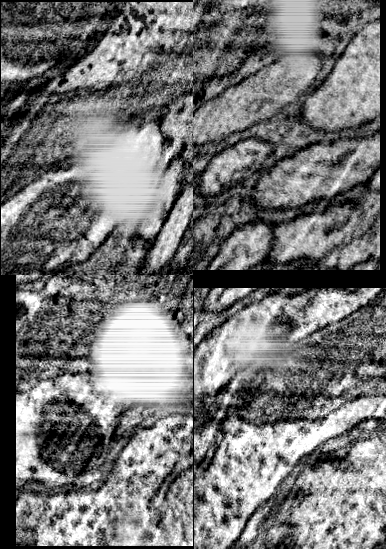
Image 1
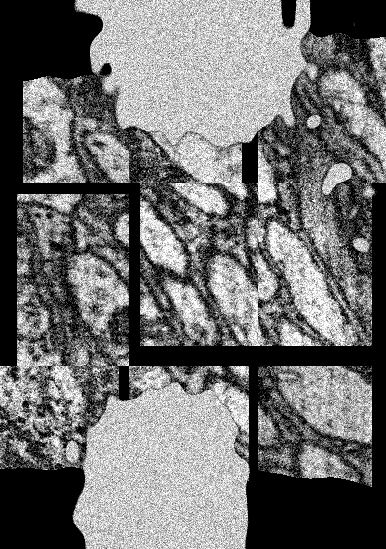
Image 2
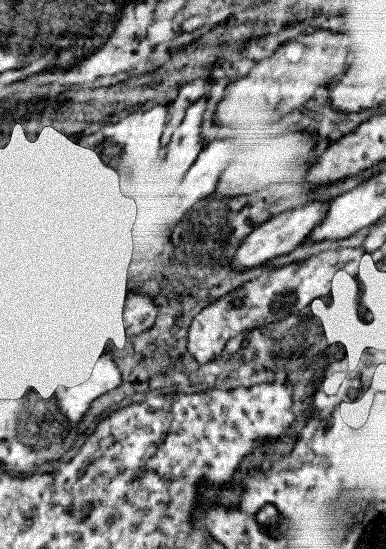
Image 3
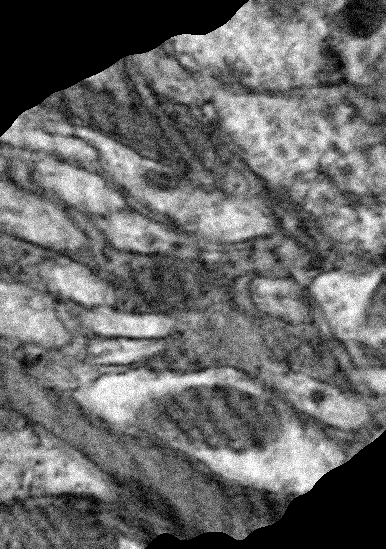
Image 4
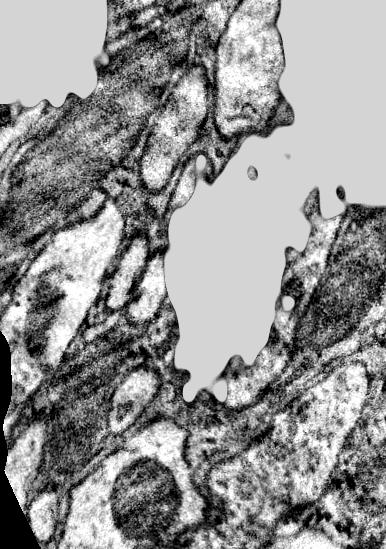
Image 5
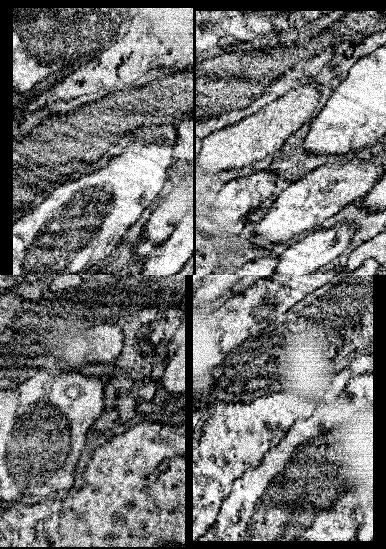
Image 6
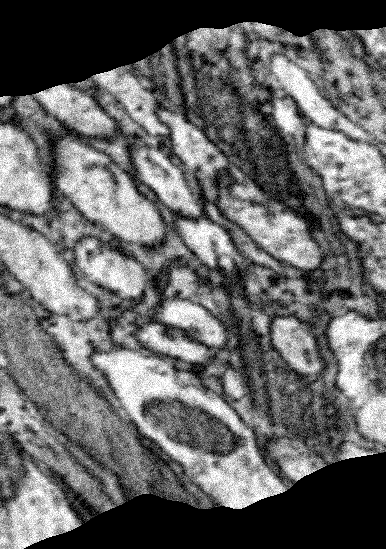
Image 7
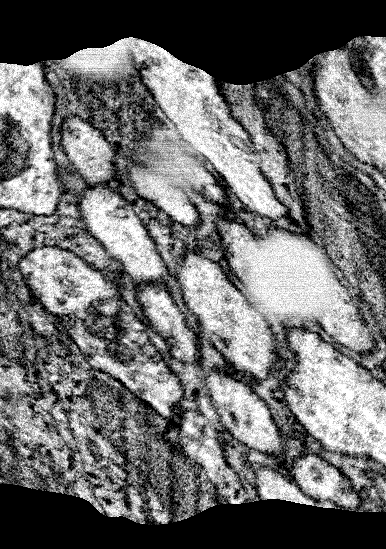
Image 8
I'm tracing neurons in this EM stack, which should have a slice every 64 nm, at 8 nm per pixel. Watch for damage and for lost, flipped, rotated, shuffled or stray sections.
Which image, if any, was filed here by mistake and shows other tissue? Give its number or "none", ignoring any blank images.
none

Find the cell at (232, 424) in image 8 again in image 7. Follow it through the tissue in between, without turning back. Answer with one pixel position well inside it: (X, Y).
(79, 111)

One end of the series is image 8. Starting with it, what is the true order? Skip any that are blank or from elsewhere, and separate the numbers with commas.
8, 2, 5, 7, 6, 1, 4, 3

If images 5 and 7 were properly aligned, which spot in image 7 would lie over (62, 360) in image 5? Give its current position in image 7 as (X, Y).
(247, 418)

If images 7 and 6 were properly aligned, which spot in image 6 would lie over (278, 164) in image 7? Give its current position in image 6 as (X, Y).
(264, 369)

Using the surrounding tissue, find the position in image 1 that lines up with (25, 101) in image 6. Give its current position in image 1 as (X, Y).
(9, 100)

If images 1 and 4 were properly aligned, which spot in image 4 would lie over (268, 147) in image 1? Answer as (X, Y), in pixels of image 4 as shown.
(54, 267)

